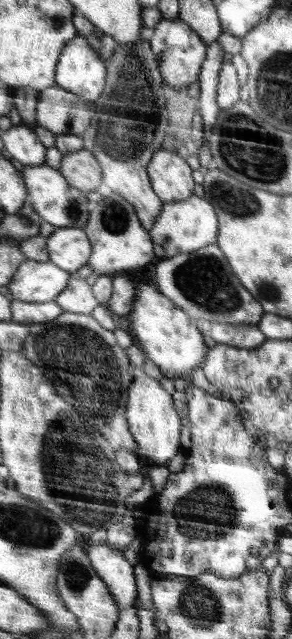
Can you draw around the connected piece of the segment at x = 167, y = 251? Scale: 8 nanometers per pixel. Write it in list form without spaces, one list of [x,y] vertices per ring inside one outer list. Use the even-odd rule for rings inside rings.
[[[193,195],[179,202],[164,203],[150,234],[155,244],[155,255],[165,257],[164,259],[178,254],[187,254],[192,250],[202,250],[203,247],[210,246],[217,241],[219,235],[218,213],[215,211],[214,205],[204,196]]]

